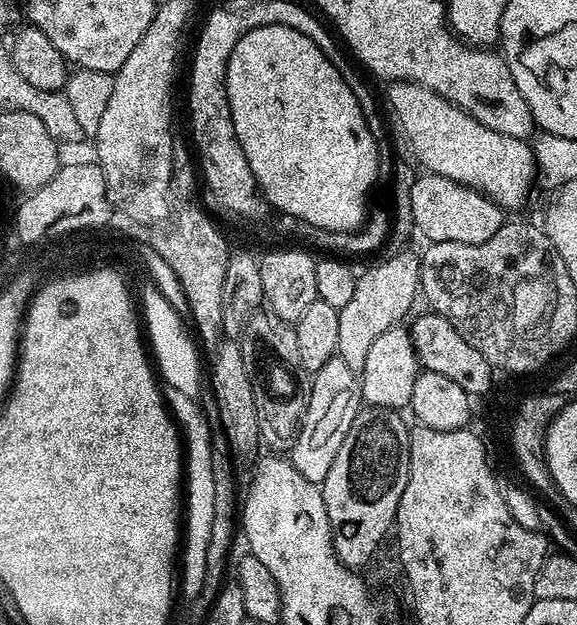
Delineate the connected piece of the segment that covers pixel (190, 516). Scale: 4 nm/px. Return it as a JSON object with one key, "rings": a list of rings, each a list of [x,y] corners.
{"rings":[[[169,383],[162,384],[162,395],[166,406],[169,408],[183,438],[183,449],[185,452],[185,532],[183,535],[183,548],[181,551],[181,562],[183,569],[179,571],[179,591],[186,596],[186,600],[192,601],[200,595],[206,579],[207,549],[211,541],[211,530],[215,515],[215,477],[213,477],[212,457],[212,433],[208,419],[202,409],[200,402],[182,391],[171,386]]]}

